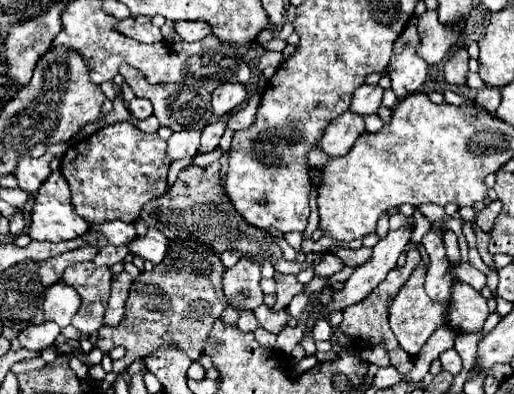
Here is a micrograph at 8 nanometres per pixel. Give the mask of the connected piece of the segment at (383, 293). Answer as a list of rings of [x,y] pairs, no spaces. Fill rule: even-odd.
[[[393,268],[393,270],[387,274],[387,278],[373,290],[373,294],[371,294],[369,298],[365,298],[361,304],[347,306],[347,308],[343,310],[345,318],[343,318],[343,322],[341,322],[341,330],[351,336],[353,346],[357,346],[357,338],[361,340],[361,344],[371,344],[371,346],[375,346],[375,344],[379,344],[379,342],[385,342],[387,354],[389,354],[389,358],[391,358],[391,366],[395,366],[401,376],[407,376],[407,374],[411,372],[411,368],[415,366],[415,358],[411,358],[411,356],[399,346],[395,334],[393,334],[391,328],[389,328],[389,318],[387,318],[387,316],[389,316],[389,314],[387,314],[389,304],[387,304],[387,300],[395,298],[395,294],[399,292],[401,282],[405,280],[405,276],[409,276],[409,274],[407,274],[407,272],[403,274],[401,268]]]

